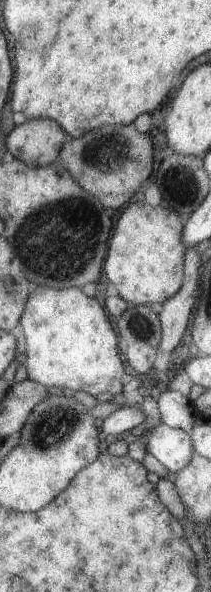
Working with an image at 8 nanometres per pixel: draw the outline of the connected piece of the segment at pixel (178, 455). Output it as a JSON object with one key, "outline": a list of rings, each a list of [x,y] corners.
{"outline":[[[157,423],[144,441],[147,453],[162,464],[171,476],[184,469],[193,457],[189,433],[187,428],[181,426]]]}

